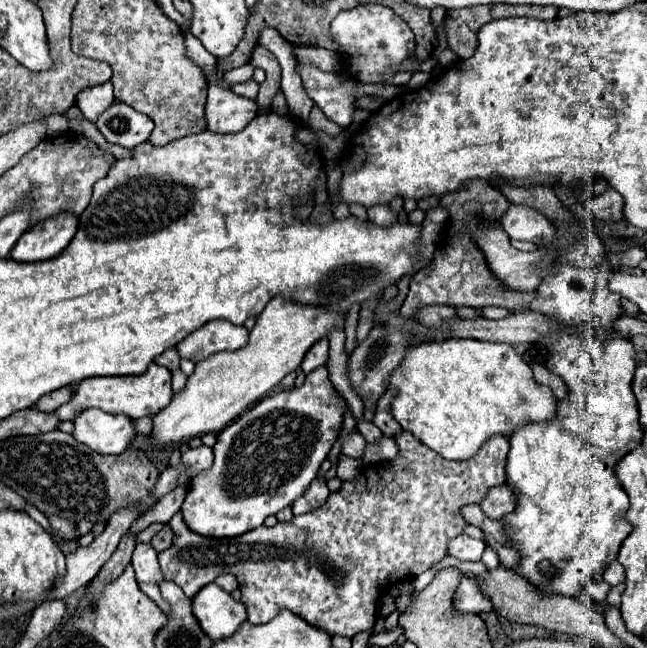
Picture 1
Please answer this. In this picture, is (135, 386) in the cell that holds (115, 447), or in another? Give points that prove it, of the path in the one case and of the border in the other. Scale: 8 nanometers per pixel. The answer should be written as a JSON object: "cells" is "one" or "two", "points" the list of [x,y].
{"cells":"two","points":[[78,411],[86,410],[89,408],[98,408],[108,413],[126,415],[126,417],[129,417],[133,420]]}

